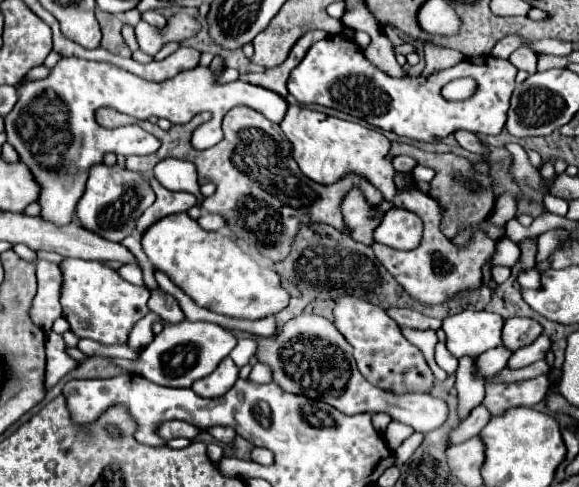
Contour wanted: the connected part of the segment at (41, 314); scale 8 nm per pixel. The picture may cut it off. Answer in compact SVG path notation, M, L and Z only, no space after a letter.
M37 261L37 281L39 281L39 291L31 307L31 319L41 329L51 331L53 321L63 315L63 309L59 303L59 295L61 295L59 265L49 261Z

